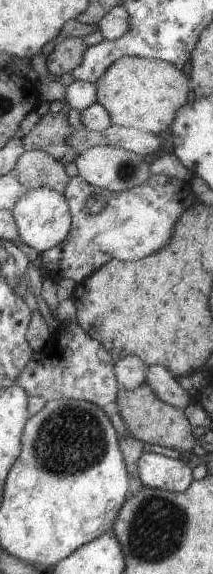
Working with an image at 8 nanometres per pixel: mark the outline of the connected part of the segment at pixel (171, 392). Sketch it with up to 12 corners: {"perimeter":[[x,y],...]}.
{"perimeter":[[150,366],[146,382],[164,402],[185,409],[192,395],[168,368]]}

